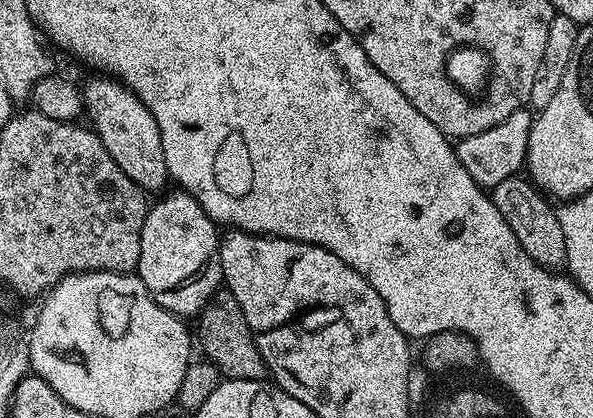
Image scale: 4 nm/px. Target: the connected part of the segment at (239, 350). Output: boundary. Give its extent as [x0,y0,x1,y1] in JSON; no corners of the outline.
[195,289,266,379]

